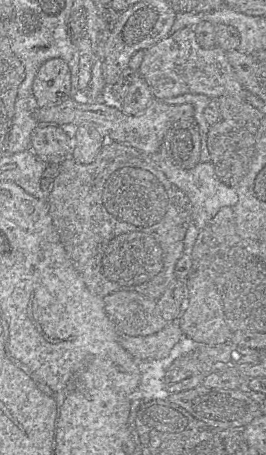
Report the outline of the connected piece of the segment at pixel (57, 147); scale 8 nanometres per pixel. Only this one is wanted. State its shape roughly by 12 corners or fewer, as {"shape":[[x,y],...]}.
{"shape":[[39,124],[30,149],[45,162],[70,157],[58,125]]}

